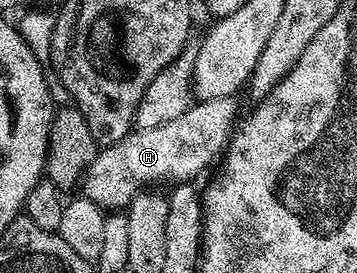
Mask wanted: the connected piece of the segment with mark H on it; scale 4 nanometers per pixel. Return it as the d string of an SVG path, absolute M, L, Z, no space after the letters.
M227 96L221 100L196 102L184 114L154 129L133 130L117 144L101 147L92 165L84 172L83 195L103 210L124 210L141 190L160 186L163 180L192 182L225 151L237 127L239 99Z

